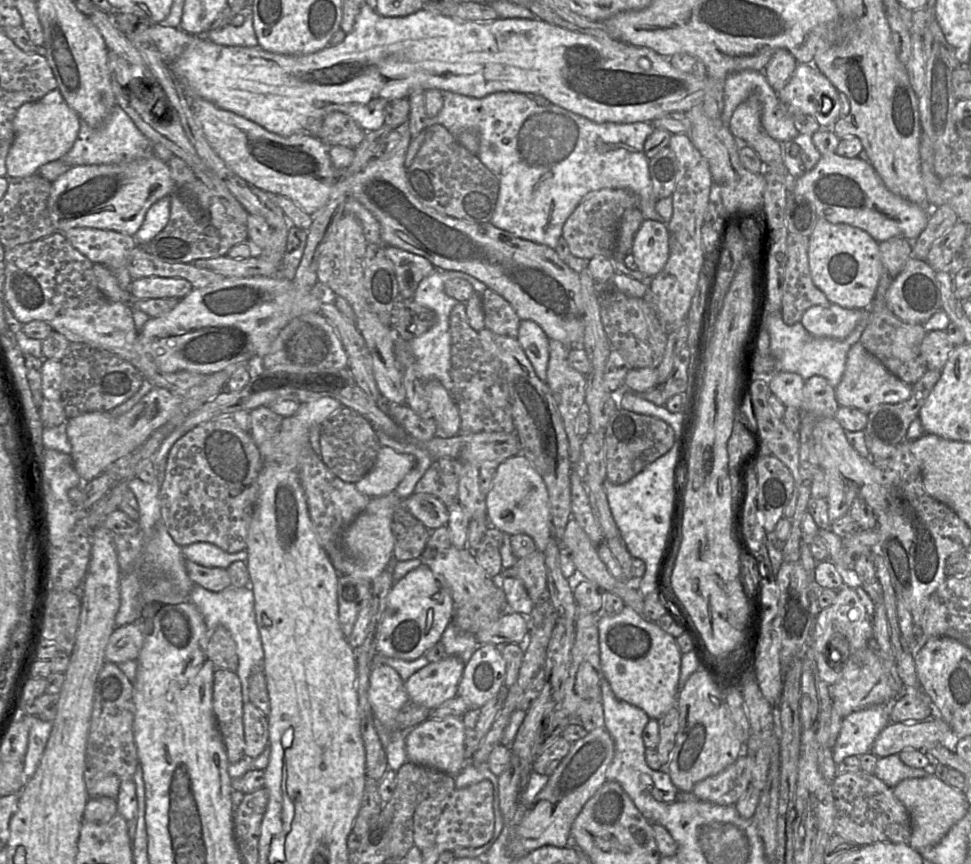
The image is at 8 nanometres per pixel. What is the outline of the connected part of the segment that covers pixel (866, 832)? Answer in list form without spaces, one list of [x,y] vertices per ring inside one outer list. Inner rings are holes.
[[[863,770],[838,773],[832,782],[835,800],[835,834],[846,841],[865,846],[876,842],[909,844],[911,818],[905,806],[894,796],[893,788]]]

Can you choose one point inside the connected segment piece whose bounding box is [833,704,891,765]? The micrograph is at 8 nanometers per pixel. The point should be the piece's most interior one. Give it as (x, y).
(859, 729)

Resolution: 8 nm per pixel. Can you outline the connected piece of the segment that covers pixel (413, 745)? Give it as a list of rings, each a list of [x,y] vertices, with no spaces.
[[[449,715],[442,720],[428,719],[410,729],[405,737],[408,761],[456,777],[466,765],[465,732],[461,717]]]

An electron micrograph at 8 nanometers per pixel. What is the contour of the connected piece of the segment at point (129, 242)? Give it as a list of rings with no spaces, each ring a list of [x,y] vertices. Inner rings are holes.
[[[72,228],[63,233],[69,243],[93,263],[112,269],[127,268],[127,260],[136,247],[133,236],[96,228]]]

